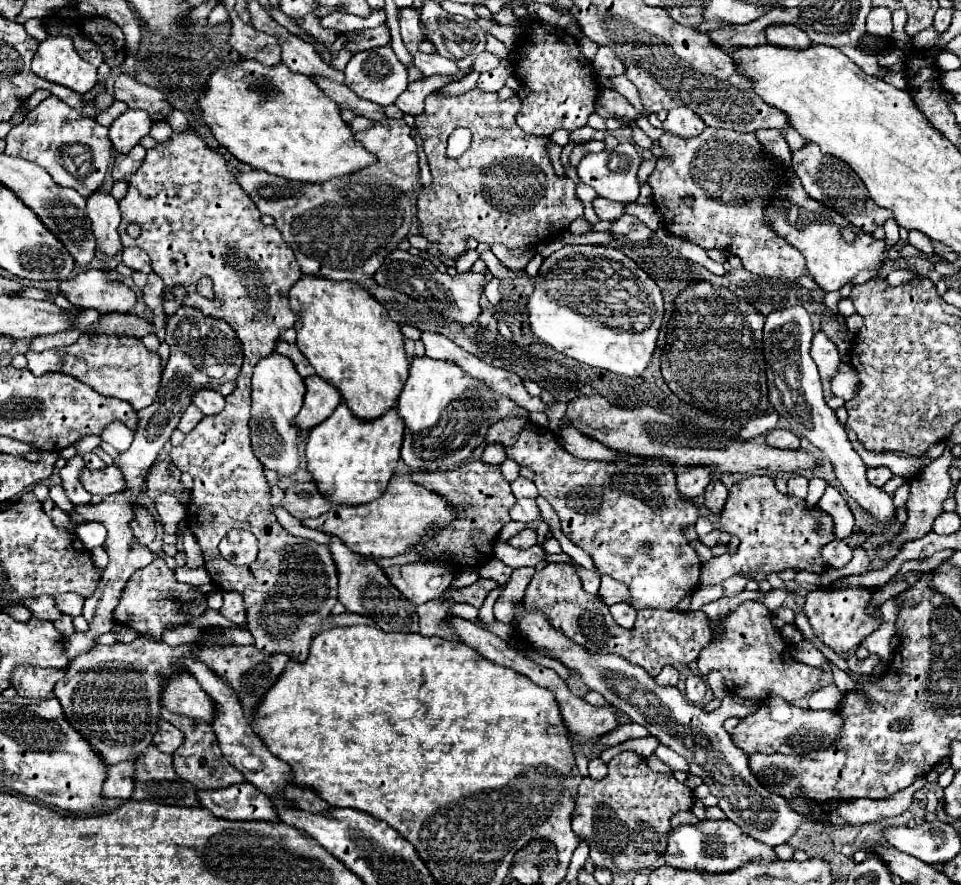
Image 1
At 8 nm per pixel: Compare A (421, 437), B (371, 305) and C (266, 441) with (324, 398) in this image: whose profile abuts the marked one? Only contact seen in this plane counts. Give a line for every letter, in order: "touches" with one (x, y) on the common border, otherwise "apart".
A: apart
B: touches (330, 384)
C: touches (300, 408)

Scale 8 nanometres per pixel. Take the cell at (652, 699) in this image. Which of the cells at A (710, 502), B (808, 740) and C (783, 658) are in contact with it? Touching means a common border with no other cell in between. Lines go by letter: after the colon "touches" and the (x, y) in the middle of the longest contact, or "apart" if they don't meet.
A: apart
B: touches (736, 745)
C: touches (745, 697)

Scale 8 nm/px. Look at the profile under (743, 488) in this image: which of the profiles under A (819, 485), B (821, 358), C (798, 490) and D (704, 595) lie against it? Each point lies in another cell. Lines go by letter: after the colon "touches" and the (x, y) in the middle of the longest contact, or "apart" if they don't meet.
A: touches (807, 506)
B: apart
C: touches (796, 496)
D: touches (710, 584)

